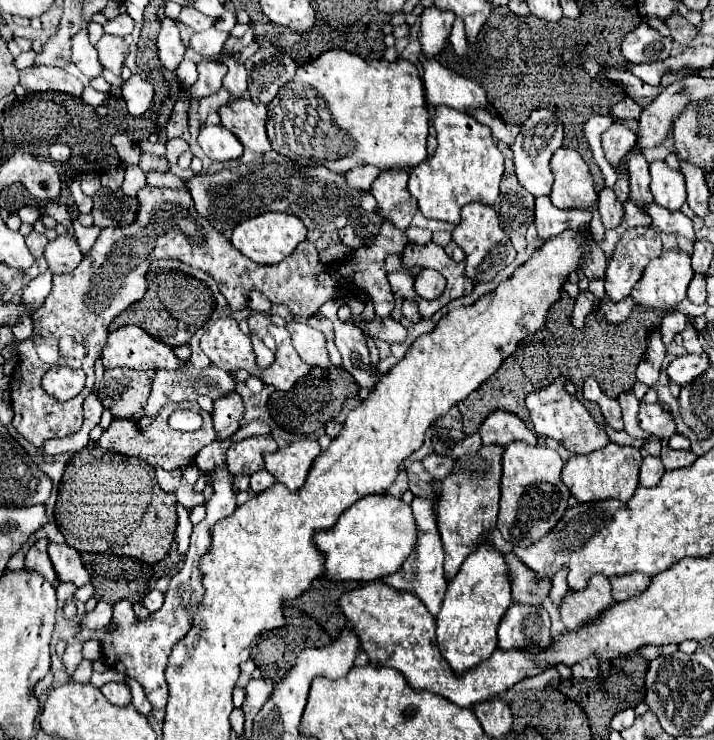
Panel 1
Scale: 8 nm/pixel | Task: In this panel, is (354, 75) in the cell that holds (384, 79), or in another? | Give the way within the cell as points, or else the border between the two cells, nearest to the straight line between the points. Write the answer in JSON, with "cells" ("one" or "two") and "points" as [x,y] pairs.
{"cells":"one","points":[[369,74]]}

